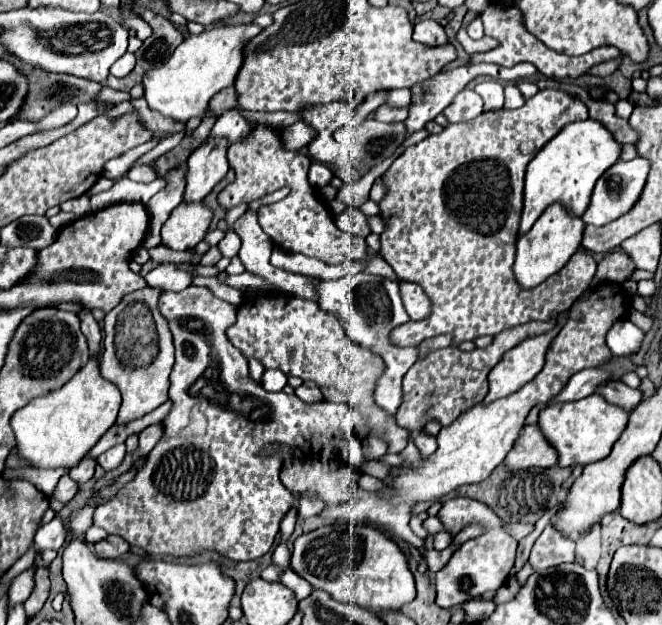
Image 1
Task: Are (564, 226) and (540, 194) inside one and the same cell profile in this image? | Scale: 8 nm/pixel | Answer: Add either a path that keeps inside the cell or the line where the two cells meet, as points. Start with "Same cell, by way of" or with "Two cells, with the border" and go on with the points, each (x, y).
Two cells, with the border (532, 229), (536, 221), (543, 216), (544, 211), (555, 204), (560, 204), (565, 208), (565, 212), (568, 212), (569, 216), (581, 217)

